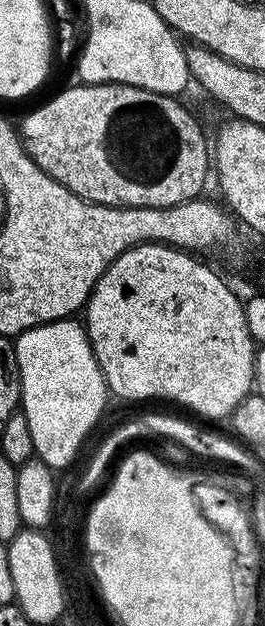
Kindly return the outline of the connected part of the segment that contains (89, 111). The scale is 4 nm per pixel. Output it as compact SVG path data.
M100 82L97 84L77 84L59 92L55 98L38 106L20 125L22 145L30 154L30 159L41 168L52 180L56 180L64 188L68 188L76 196L86 202L94 202L98 206L147 206L148 208L164 208L175 206L181 202L192 202L206 186L206 177L212 174L212 150L206 146L206 134L202 126L178 103L177 97L168 94L157 94L139 86L126 86L123 82Z

